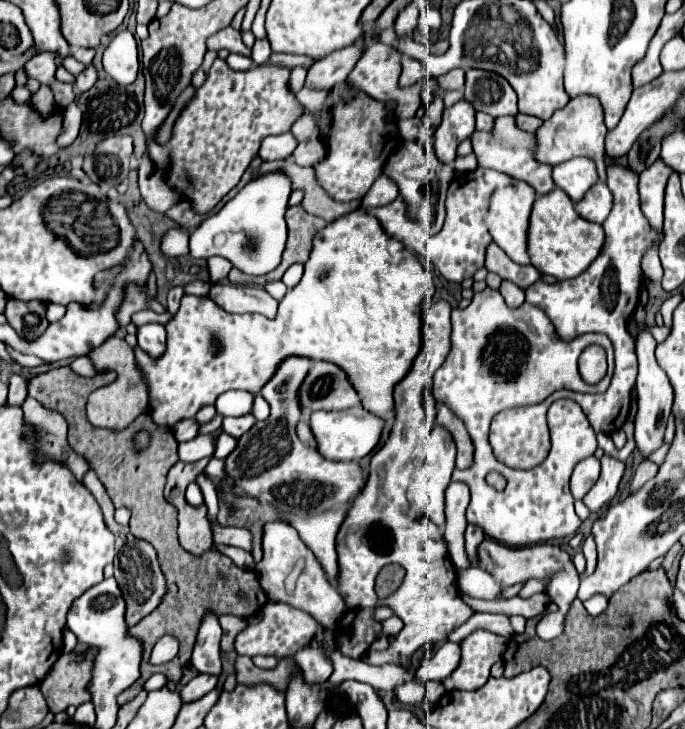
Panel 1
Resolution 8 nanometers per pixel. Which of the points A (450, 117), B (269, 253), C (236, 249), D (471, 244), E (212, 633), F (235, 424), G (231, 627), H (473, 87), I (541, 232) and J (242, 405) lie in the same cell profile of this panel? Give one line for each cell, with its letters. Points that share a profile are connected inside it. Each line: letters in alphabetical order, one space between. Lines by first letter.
A
B C
D
E
F
G
H
I
J

